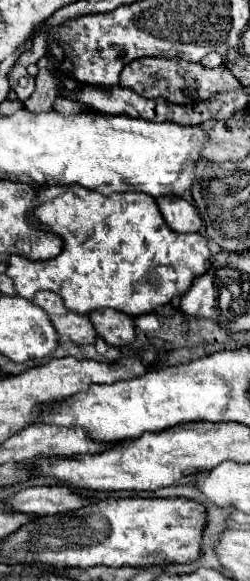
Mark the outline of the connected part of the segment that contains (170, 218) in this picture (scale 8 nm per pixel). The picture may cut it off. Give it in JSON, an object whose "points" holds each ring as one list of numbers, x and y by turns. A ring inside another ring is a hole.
{"points":[[163,196,157,206,173,232,199,232,201,218,191,202,177,196]]}

